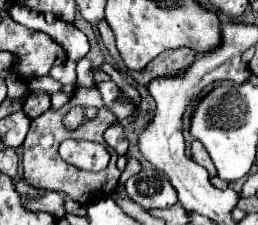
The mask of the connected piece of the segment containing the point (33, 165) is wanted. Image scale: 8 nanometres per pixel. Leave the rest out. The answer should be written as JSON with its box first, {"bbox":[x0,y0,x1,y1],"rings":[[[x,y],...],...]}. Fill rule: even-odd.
{"bbox":[23,87,121,205],"rings":[[[95,87],[91,89],[75,89],[75,95],[71,97],[69,101],[69,109],[73,107],[99,107],[101,113],[99,117],[95,119],[85,119],[83,121],[83,127],[81,129],[67,129],[63,125],[63,119],[65,119],[65,113],[67,113],[67,107],[59,109],[59,111],[47,111],[43,115],[39,115],[37,119],[31,121],[31,129],[27,133],[27,139],[23,143],[23,179],[33,185],[33,187],[41,187],[41,189],[53,189],[53,191],[65,191],[73,201],[81,203],[81,205],[91,205],[103,197],[111,197],[117,183],[119,183],[119,177],[121,177],[121,171],[117,169],[115,161],[117,161],[117,153],[114,149],[107,146],[107,150],[110,154],[109,165],[107,169],[99,171],[99,173],[93,173],[93,171],[83,171],[75,165],[69,165],[65,163],[59,153],[57,153],[57,147],[63,139],[76,138],[87,141],[99,141],[101,144],[105,144],[103,134],[105,129],[109,125],[115,123],[115,117],[111,117],[111,113],[107,113],[103,109],[103,103],[101,103],[101,97],[99,97],[99,91]]]}

